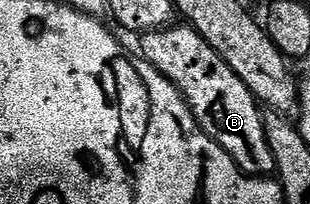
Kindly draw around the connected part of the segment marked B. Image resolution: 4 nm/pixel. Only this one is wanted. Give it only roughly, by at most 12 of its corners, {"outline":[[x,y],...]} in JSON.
{"outline":[[185,22],[141,40],[246,175],[275,171],[254,95]]}

